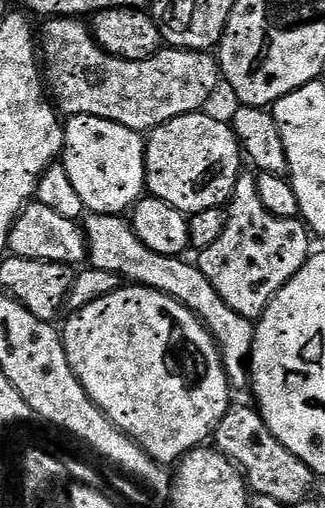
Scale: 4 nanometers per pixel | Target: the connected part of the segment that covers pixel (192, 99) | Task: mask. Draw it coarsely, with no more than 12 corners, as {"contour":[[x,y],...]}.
{"contour":[[74,17],[38,45],[64,115],[137,131],[198,113],[219,60],[161,48],[110,55]]}

